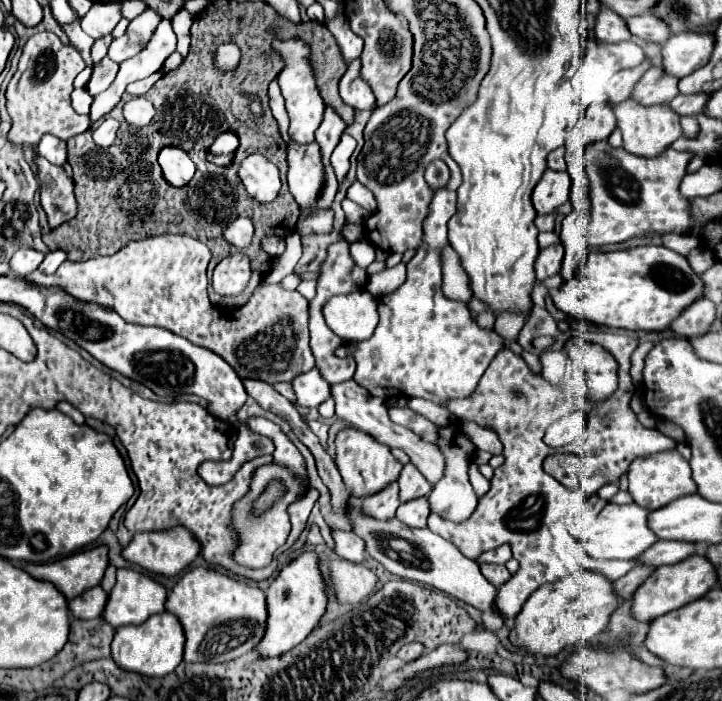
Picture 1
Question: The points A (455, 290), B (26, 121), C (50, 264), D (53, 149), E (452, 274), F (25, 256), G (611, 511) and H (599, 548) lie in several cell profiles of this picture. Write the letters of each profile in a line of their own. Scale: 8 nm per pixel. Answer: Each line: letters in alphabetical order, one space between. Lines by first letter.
A E
B
C
D
F
G H

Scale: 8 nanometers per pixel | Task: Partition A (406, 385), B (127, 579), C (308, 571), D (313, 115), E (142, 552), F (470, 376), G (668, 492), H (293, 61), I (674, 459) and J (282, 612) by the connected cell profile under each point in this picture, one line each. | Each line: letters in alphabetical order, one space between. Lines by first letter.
A F
B
C J
D H
E
G I

